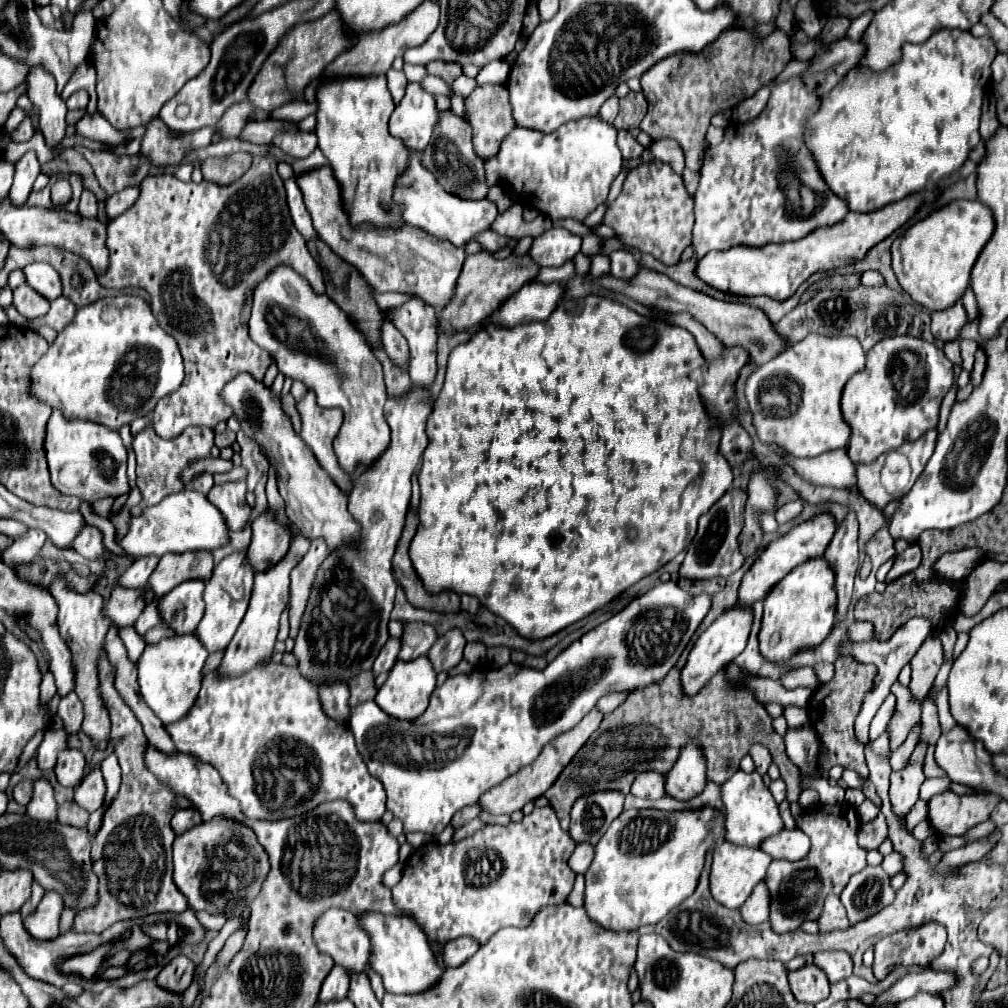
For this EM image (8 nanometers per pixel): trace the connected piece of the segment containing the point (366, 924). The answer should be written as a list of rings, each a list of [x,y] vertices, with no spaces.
[[[381,912],[359,914],[359,926],[367,932],[371,940],[369,966],[383,978],[383,986],[393,994],[413,994],[427,990],[441,976],[441,966],[435,954],[429,952],[429,944],[421,926],[411,916],[387,916]]]

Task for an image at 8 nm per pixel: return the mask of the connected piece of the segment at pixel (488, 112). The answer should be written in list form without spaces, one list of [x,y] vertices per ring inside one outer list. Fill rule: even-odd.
[[[495,84],[475,88],[465,98],[465,114],[473,128],[475,154],[495,156],[495,152],[499,152],[503,134],[511,132],[515,126],[507,86]]]

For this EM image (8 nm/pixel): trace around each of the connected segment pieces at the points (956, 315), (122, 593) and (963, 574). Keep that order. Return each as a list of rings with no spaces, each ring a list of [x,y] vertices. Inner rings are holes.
[[[959,300],[947,310],[931,312],[931,332],[935,338],[941,340],[957,340],[959,328],[967,322],[967,312],[963,308],[963,302]]]
[[[115,586],[109,602],[105,604],[105,614],[111,618],[113,626],[133,626],[145,608],[143,588],[121,588]]]
[[[961,548],[961,550],[945,552],[943,556],[939,556],[937,562],[933,564],[933,570],[945,580],[955,582],[955,580],[967,578],[979,562],[981,562],[979,548]]]

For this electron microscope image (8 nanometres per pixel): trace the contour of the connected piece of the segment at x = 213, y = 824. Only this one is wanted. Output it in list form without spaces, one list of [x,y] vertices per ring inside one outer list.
[[[215,816],[209,822],[201,822],[195,828],[189,828],[181,836],[177,836],[173,842],[173,866],[173,880],[177,888],[187,896],[189,906],[193,910],[205,910],[209,914],[219,914],[223,918],[241,916],[249,900],[255,900],[259,896],[261,886],[271,870],[269,856],[265,848],[259,844],[255,832],[249,826],[225,816]]]

